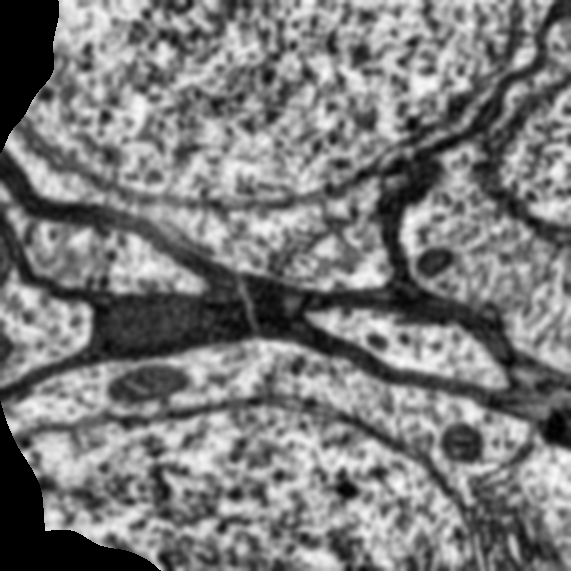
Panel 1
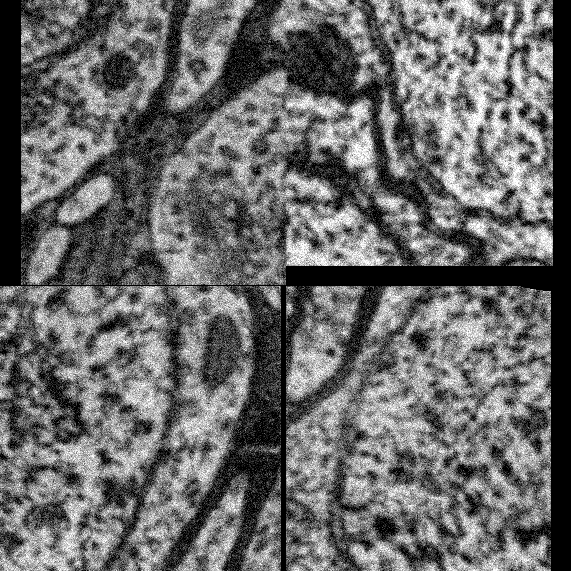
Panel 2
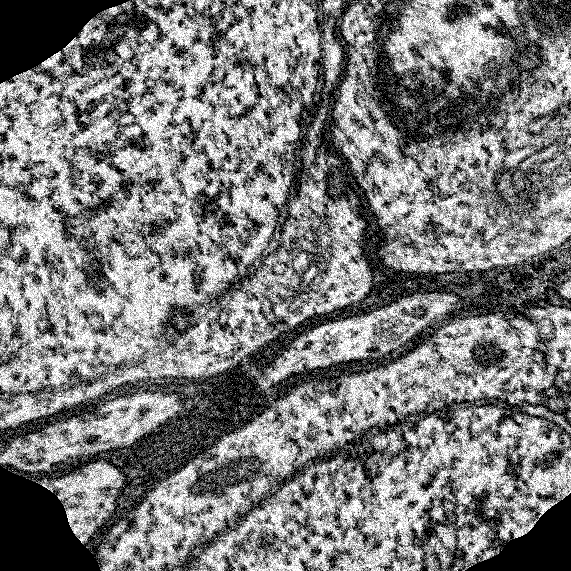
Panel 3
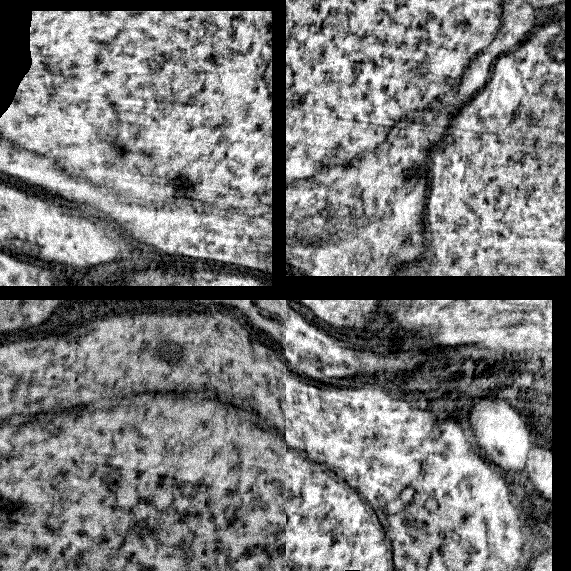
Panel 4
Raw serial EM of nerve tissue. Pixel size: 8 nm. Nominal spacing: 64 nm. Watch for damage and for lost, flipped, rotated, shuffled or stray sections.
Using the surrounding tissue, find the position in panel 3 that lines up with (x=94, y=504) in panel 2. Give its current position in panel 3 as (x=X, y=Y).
(x=392, y=473)

